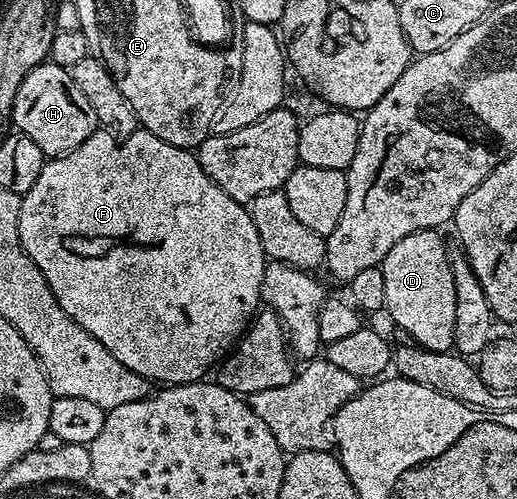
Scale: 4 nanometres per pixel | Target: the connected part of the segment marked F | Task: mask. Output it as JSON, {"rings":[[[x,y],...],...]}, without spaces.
{"rings":[[[142,128],[120,140],[107,132],[98,131],[70,153],[46,160],[43,171],[39,171],[39,179],[35,179],[35,187],[21,197],[19,239],[35,267],[43,271],[43,279],[47,279],[59,307],[63,307],[63,311],[67,311],[67,315],[83,327],[83,331],[99,339],[99,343],[103,343],[103,347],[107,347],[107,351],[111,351],[123,367],[135,371],[150,383],[161,381],[157,383],[162,386],[185,385],[188,381],[202,380],[208,374],[205,372],[209,368],[210,372],[237,344],[262,304],[261,284],[267,258],[248,208],[228,197],[209,178],[207,171],[203,171],[190,150],[163,143],[159,135],[151,135]]]}

